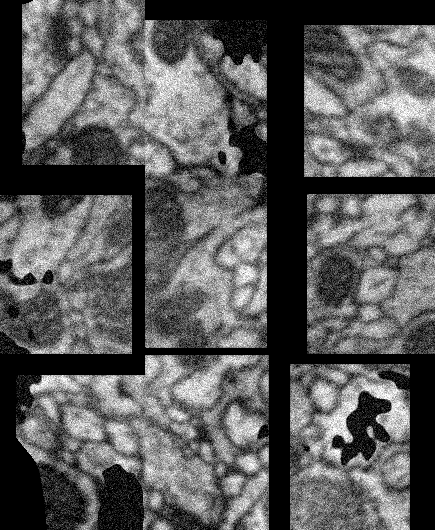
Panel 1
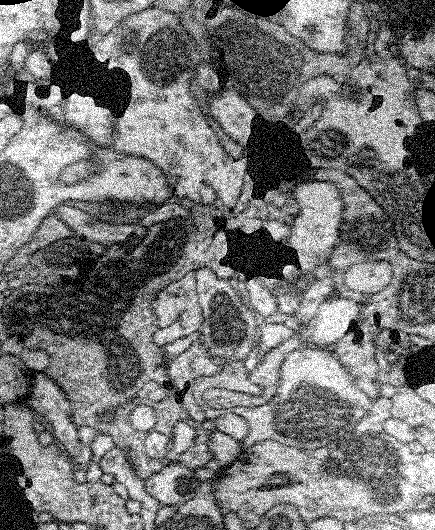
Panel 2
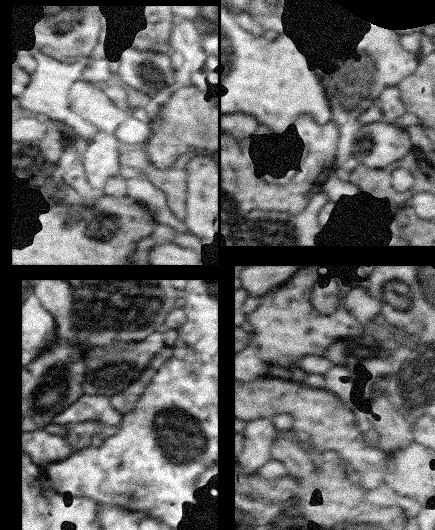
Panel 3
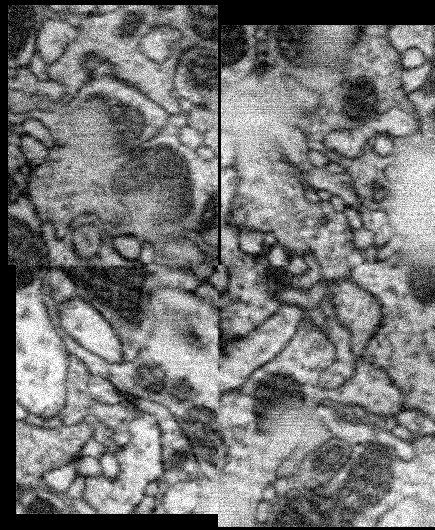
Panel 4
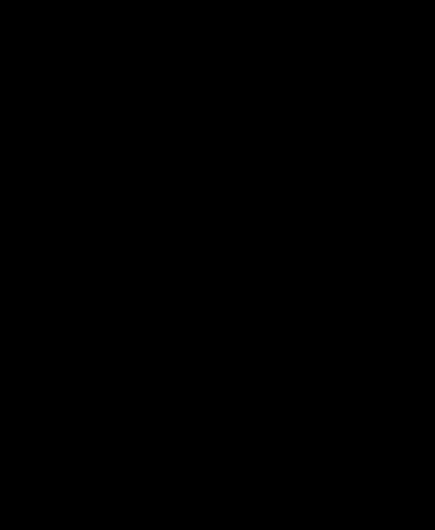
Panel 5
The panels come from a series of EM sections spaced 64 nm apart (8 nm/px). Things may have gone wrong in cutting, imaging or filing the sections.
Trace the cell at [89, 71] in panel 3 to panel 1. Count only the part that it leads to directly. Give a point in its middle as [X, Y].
[378, 282]

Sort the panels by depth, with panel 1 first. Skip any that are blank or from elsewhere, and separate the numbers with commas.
1, 4, 2, 3

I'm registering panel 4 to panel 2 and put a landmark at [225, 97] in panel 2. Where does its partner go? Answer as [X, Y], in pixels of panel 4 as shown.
[68, 295]

